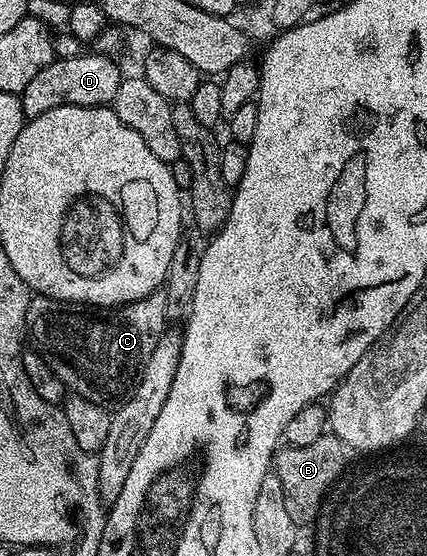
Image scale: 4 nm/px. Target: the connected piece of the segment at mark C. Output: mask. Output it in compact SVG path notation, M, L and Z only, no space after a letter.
M163 288L136 302L114 307L113 312L104 313L107 314L104 318L99 315L102 313L98 309L88 308L78 302L59 302L56 298L35 296L31 299L27 313L26 337L41 360L53 368L55 375L67 385L74 397L111 408L126 402L137 388L145 372L145 364L149 364L149 356L153 356L153 348L157 348L157 340L161 340L168 329L166 306L166 292Z

